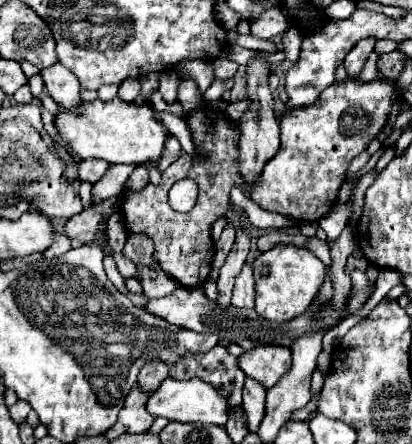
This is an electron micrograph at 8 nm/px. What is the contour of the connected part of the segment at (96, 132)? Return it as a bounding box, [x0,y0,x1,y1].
[54,97,168,163]

